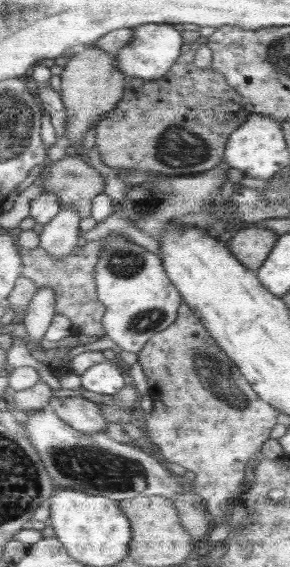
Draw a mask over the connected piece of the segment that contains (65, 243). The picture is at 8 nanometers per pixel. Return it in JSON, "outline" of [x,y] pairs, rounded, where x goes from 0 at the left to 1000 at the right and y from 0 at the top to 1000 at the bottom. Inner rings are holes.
{"outline":[[[252,362],[210,367],[203,376],[141,406],[134,434],[183,459],[231,455],[238,444],[269,434],[276,425],[272,392],[279,384],[266,379],[266,369]]]}

